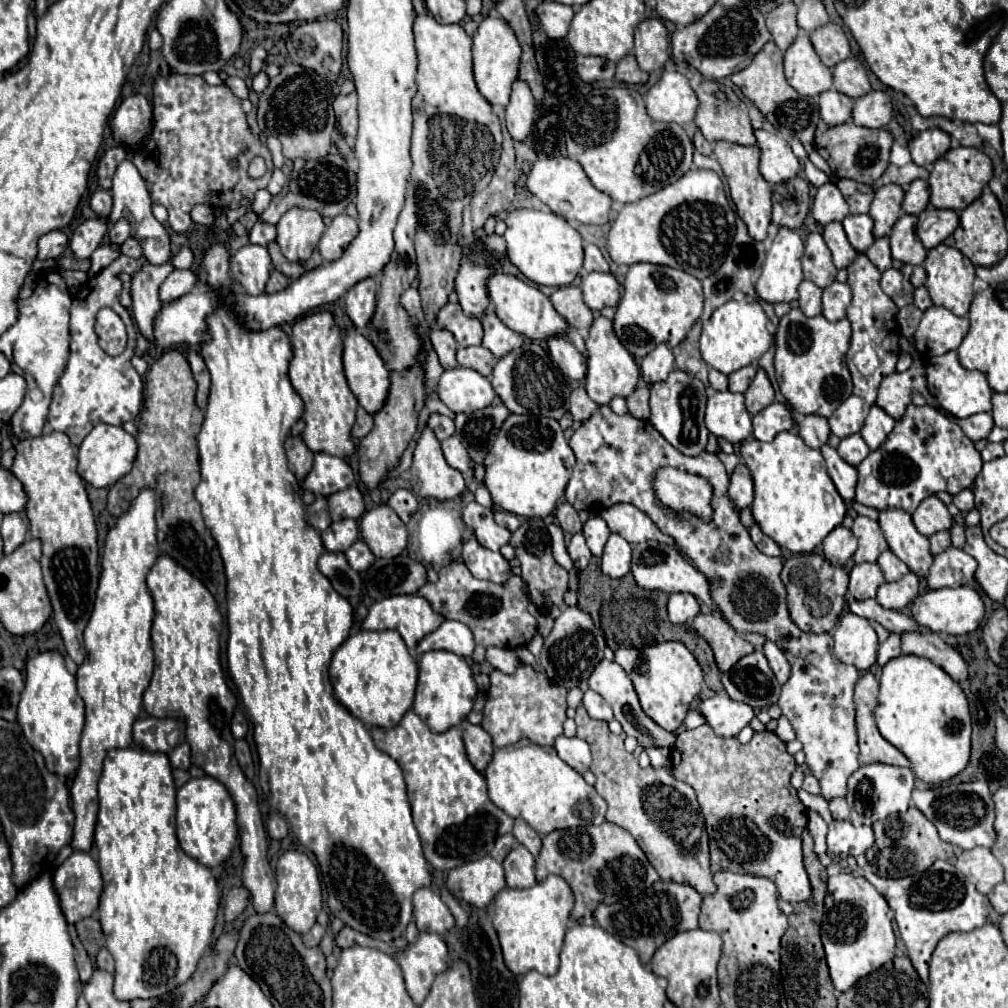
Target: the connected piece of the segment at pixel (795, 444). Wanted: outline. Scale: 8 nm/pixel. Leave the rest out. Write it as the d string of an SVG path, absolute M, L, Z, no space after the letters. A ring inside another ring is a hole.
M796 431L778 433L770 443L748 439L742 443L742 457L754 479L752 515L780 547L810 553L834 527L842 525L846 503L826 471L824 457L818 449L810 449Z

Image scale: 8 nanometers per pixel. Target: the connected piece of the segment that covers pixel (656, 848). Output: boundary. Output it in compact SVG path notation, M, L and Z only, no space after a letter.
M582 705L576 709L574 719L578 725L576 737L584 739L592 749L590 771L596 775L594 787L598 795L602 795L608 803L606 821L624 827L636 843L644 847L644 853L648 855L652 867L656 867L660 879L688 883L702 895L714 893L716 885L710 871L708 835L694 789L682 781L676 781L662 767L642 769L638 759L624 749L624 739L614 735L608 729L608 723L590 719Z

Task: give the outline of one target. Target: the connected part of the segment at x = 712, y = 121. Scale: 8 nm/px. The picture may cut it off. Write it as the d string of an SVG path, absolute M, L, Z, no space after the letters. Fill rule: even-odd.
M702 81L696 89L696 97L700 101L700 107L696 111L694 121L696 121L698 129L702 131L702 135L706 137L706 141L714 143L714 141L724 139L724 141L732 141L738 145L756 145L754 129L748 119L748 109L730 87L718 83L718 81Z

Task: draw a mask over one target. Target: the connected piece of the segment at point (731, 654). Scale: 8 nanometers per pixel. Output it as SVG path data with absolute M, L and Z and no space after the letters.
M710 613L710 615L696 615L692 627L708 641L708 645L714 651L716 663L720 671L728 671L732 665L736 665L744 655L752 653L754 647L744 641L724 617Z

